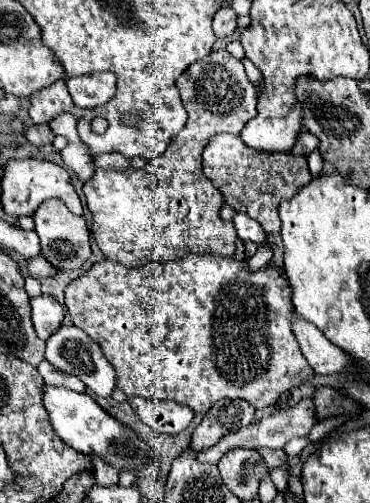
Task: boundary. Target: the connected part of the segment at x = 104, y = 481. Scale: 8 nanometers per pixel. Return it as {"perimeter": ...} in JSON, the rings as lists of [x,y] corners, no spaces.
{"perimeter":[[[91,458],[93,462],[93,472],[95,472],[95,480],[101,486],[111,486],[117,482],[117,468],[109,466],[109,462],[105,462],[103,458]]]}

